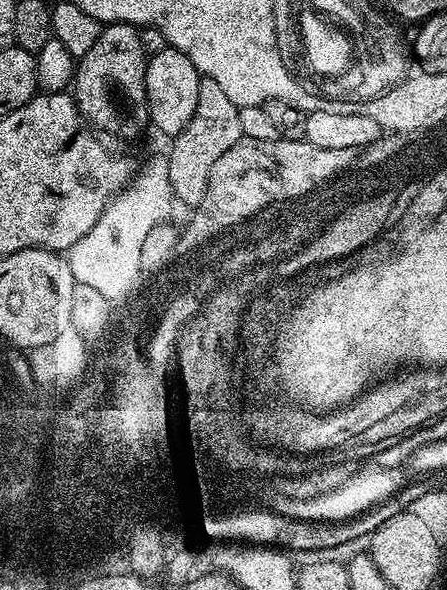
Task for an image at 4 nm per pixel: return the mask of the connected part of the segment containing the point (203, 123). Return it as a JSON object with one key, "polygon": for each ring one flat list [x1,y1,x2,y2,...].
{"polygon":[[205,77,200,78,196,113,192,113,192,121,188,121,184,130,173,136,174,148,168,151,168,177,181,198,194,203,202,193,213,165,242,139,238,109,239,107,224,94,224,89,220,89,218,82]]}

